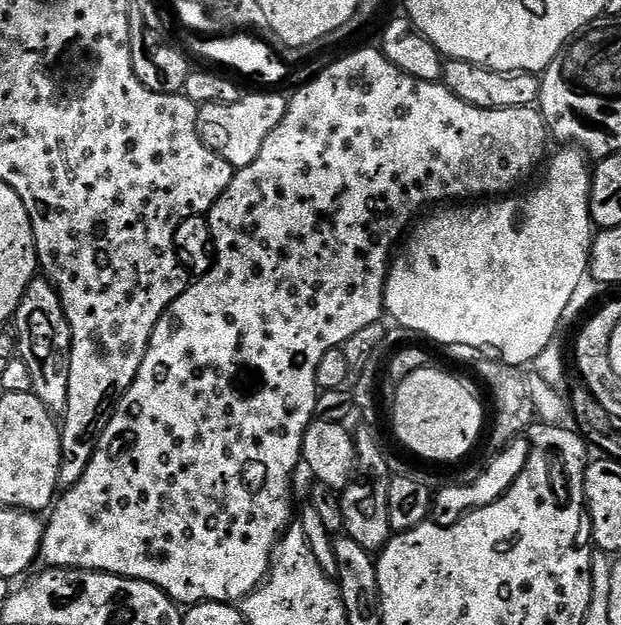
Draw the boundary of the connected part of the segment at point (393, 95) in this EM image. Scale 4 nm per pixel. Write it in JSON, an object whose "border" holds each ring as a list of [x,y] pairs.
{"border":[[[379,48],[360,49],[357,53],[348,53],[345,57],[338,58],[333,65],[326,66],[313,81],[307,81],[305,80],[288,97],[288,113],[282,119],[282,123],[278,123],[278,127],[274,127],[274,131],[270,131],[262,151],[258,151],[258,159],[254,159],[254,163],[250,163],[250,167],[233,172],[230,187],[226,187],[226,191],[212,204],[212,209],[206,214],[209,229],[212,232],[212,242],[215,245],[215,260],[212,263],[212,269],[204,276],[197,276],[189,284],[188,290],[182,295],[178,295],[178,299],[174,299],[174,303],[170,303],[167,311],[160,316],[158,323],[154,327],[154,335],[150,339],[146,355],[142,359],[142,367],[138,367],[138,375],[134,379],[134,383],[130,383],[130,387],[122,394],[120,400],[116,402],[110,416],[107,418],[105,427],[100,432],[99,439],[96,440],[96,449],[92,452],[92,458],[86,467],[86,471],[80,476],[78,483],[67,486],[59,494],[55,504],[51,506],[50,512],[47,514],[49,517],[46,517],[44,538],[40,544],[39,556],[42,558],[42,561],[44,559],[45,562],[43,564],[45,566],[54,569],[93,569],[99,573],[113,573],[119,577],[129,577],[130,579],[138,579],[146,583],[154,583],[154,587],[158,587],[167,597],[172,598],[173,601],[184,607],[199,605],[205,601],[223,601],[225,603],[239,603],[243,601],[252,592],[254,586],[262,584],[264,578],[267,577],[268,570],[272,568],[272,550],[275,549],[277,541],[280,540],[284,530],[288,528],[294,517],[294,511],[292,515],[292,501],[288,498],[288,492],[292,489],[292,472],[295,471],[296,464],[299,466],[302,461],[304,436],[308,426],[312,424],[316,412],[316,398],[318,396],[316,372],[318,371],[318,363],[322,360],[322,355],[326,351],[343,347],[352,335],[356,335],[363,328],[379,322],[385,316],[384,284],[388,278],[390,258],[393,256],[392,244],[399,239],[400,232],[404,228],[407,230],[413,224],[412,216],[423,205],[432,205],[435,201],[456,203],[459,202],[456,201],[459,197],[468,197],[464,199],[484,199],[489,195],[508,195],[508,192],[515,185],[522,184],[535,171],[536,164],[540,160],[542,160],[541,162],[545,160],[544,144],[550,141],[550,134],[548,132],[548,124],[545,123],[544,116],[540,114],[539,108],[483,109],[482,107],[474,107],[470,103],[458,99],[458,95],[451,93],[443,83],[423,81],[422,79],[414,79],[410,75],[406,75],[401,69],[394,67],[394,63],[386,60]]]}

